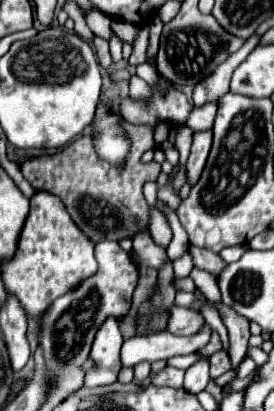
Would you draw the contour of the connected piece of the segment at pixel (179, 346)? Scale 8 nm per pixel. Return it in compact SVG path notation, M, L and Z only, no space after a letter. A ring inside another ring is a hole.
M205 326L199 334L195 336L175 336L171 332L159 332L151 336L133 336L123 342L119 362L121 368L135 366L139 362L157 362L157 360L167 360L177 354L193 354L199 352L207 342L209 342L211 328Z

